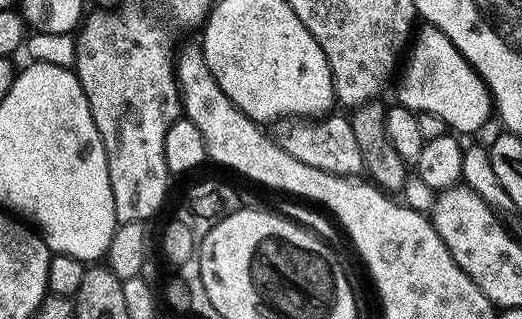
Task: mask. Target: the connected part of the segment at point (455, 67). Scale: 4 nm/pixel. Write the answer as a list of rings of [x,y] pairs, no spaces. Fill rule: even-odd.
[[[422,26],[414,36],[410,55],[409,65],[405,71],[402,70],[403,77],[397,91],[398,102],[405,109],[417,114],[438,116],[450,130],[458,134],[473,133],[488,123],[489,116],[494,116],[495,106],[481,76],[438,28]]]

